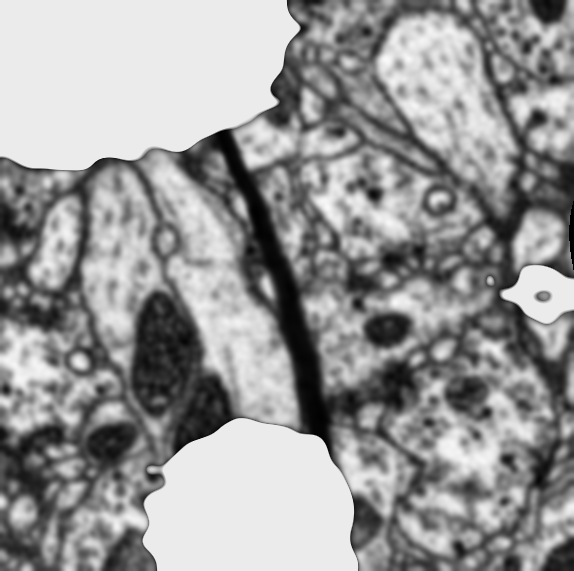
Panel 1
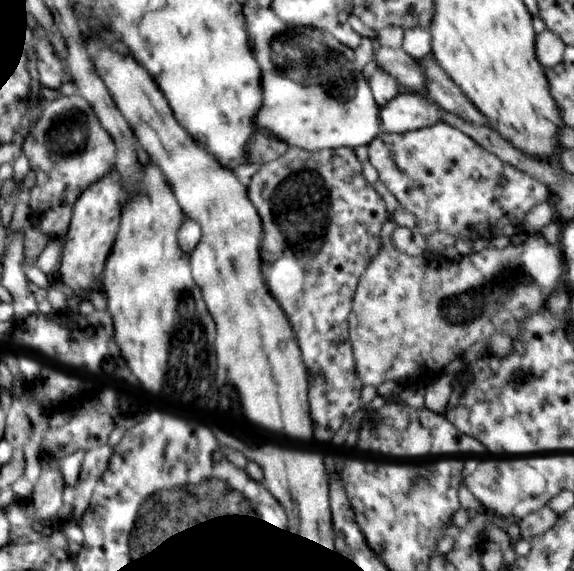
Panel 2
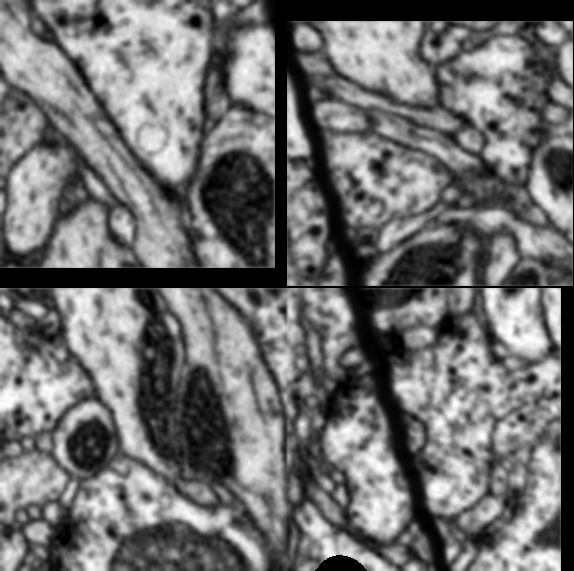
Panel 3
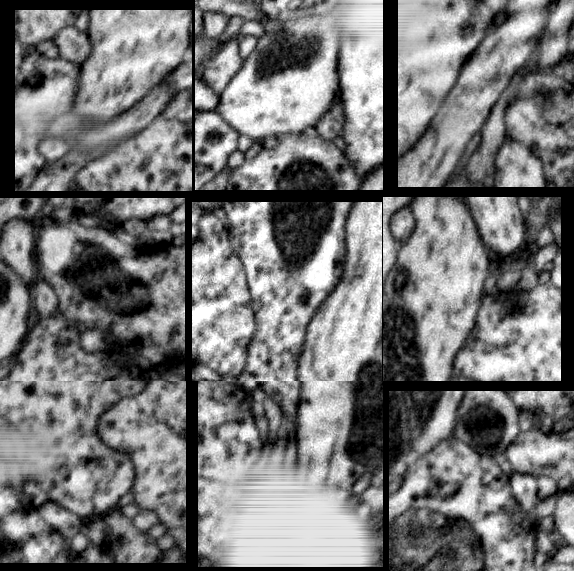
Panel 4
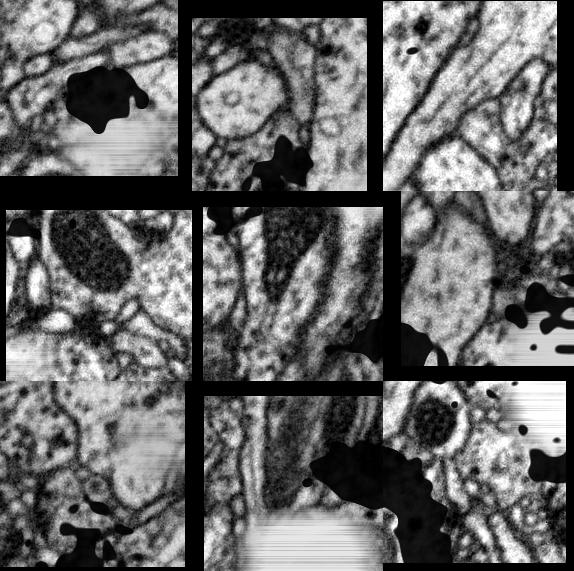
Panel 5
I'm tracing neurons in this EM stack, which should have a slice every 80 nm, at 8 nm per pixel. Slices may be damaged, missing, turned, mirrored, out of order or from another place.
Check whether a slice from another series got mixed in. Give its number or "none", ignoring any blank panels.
none

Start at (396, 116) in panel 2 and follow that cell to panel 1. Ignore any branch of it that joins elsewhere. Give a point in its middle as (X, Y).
(333, 138)

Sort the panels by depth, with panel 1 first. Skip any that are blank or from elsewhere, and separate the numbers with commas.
1, 2, 4, 3, 5

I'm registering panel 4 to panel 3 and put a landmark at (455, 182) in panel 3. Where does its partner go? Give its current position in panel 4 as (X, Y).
(78, 182)

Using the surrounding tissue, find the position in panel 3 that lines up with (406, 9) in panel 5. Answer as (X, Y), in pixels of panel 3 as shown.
(114, 1)

